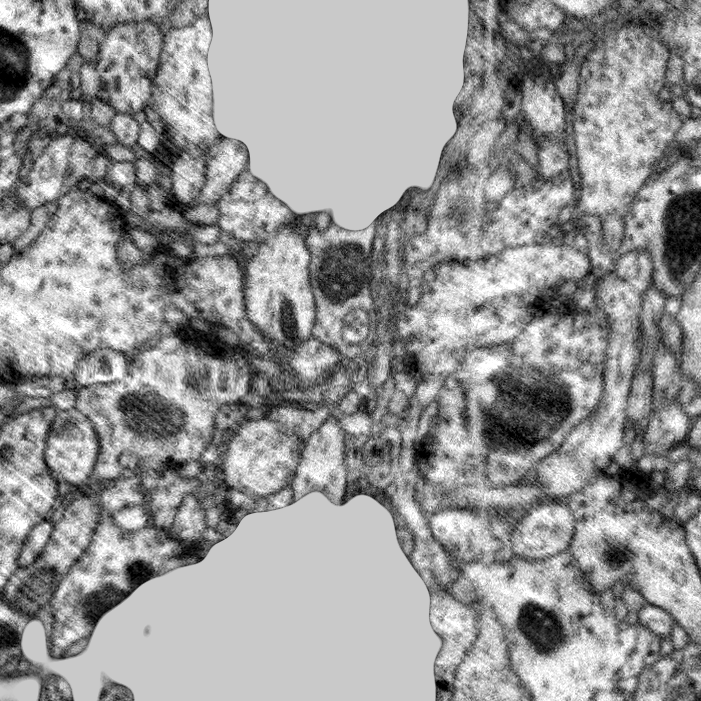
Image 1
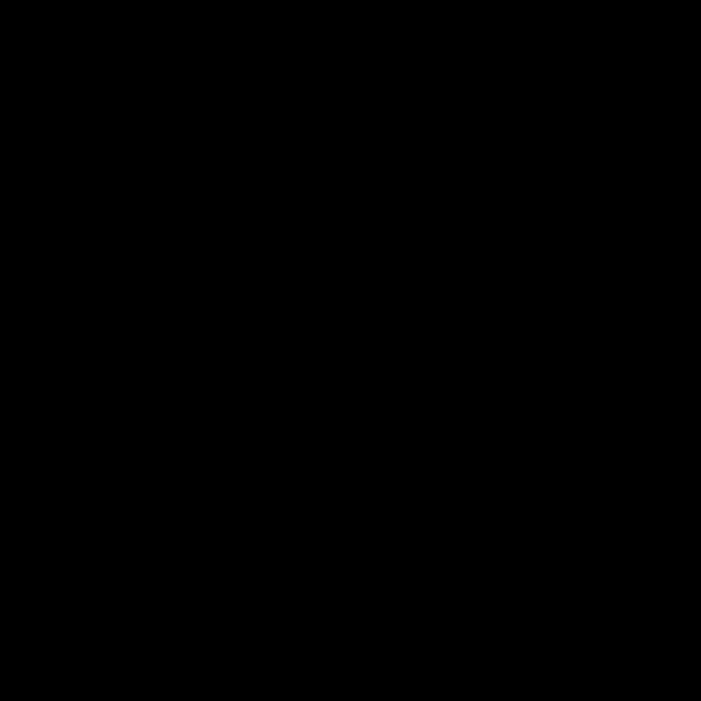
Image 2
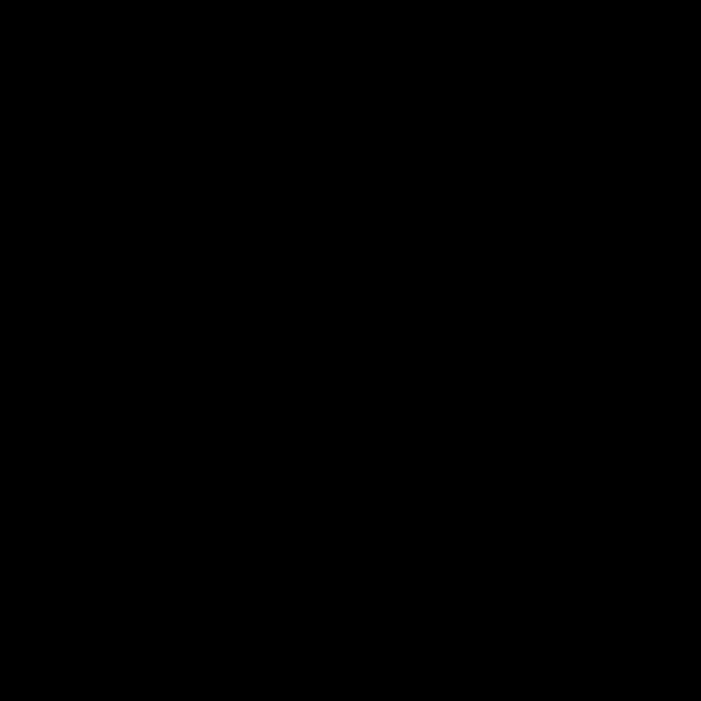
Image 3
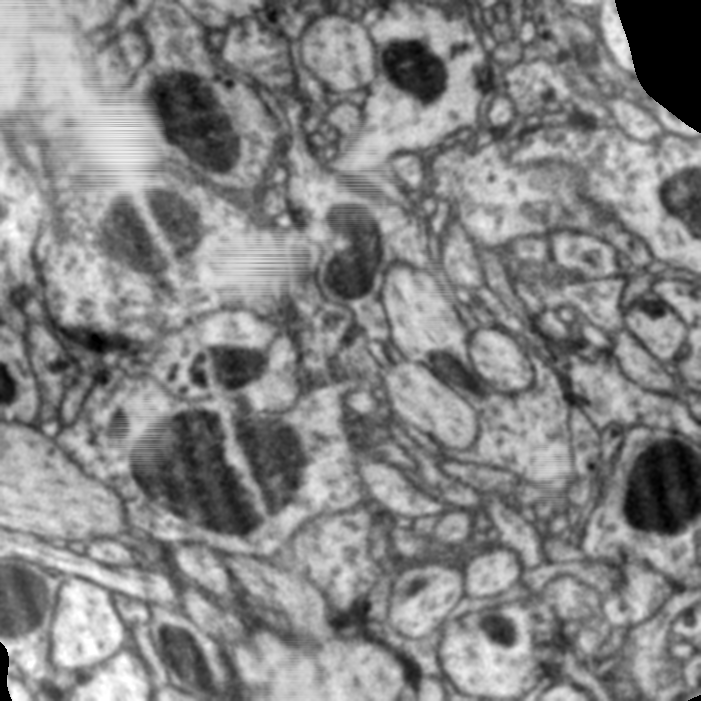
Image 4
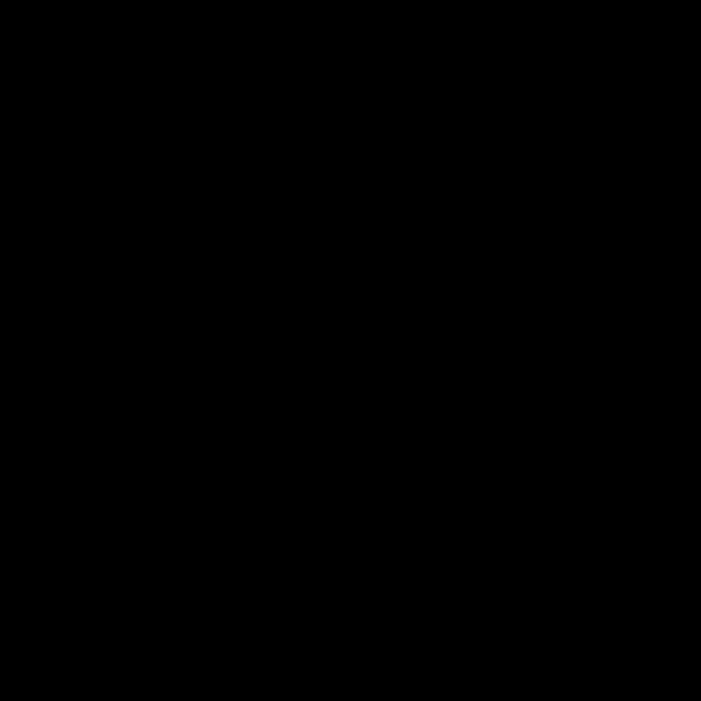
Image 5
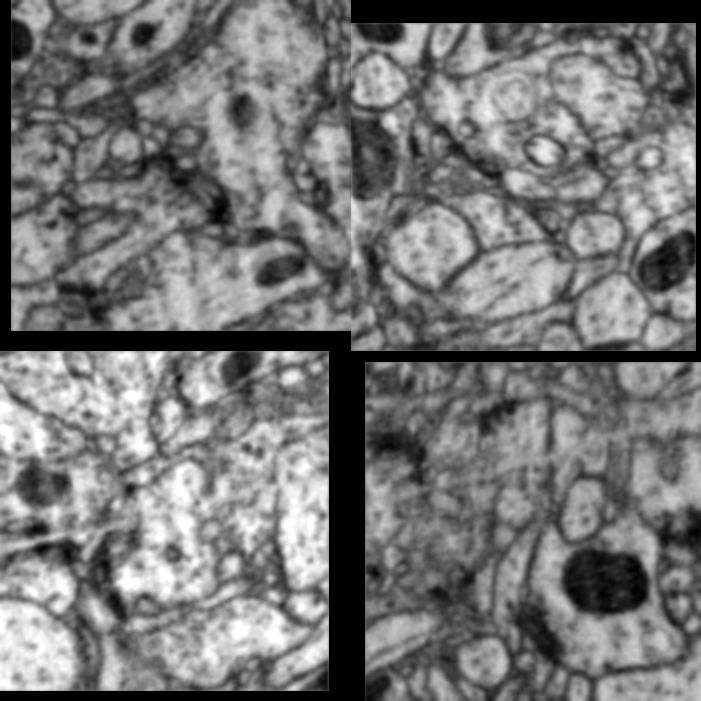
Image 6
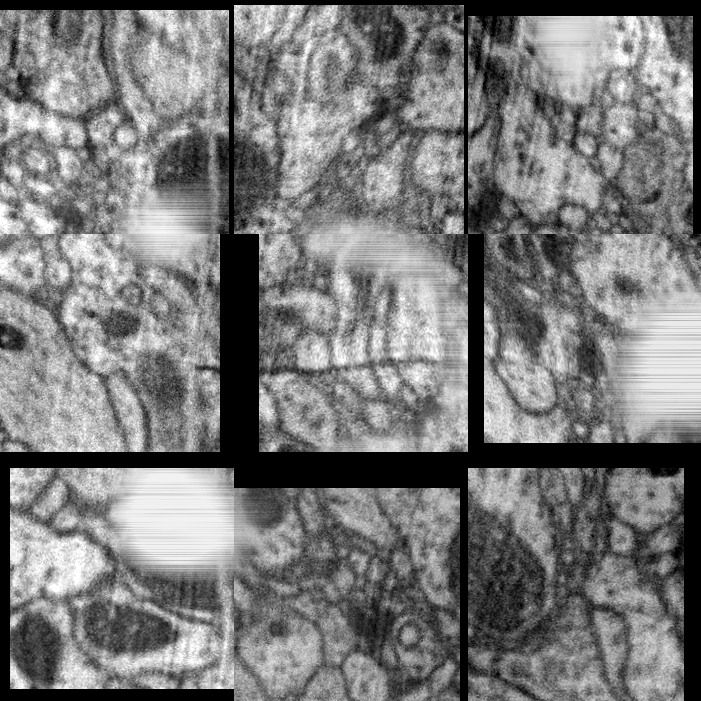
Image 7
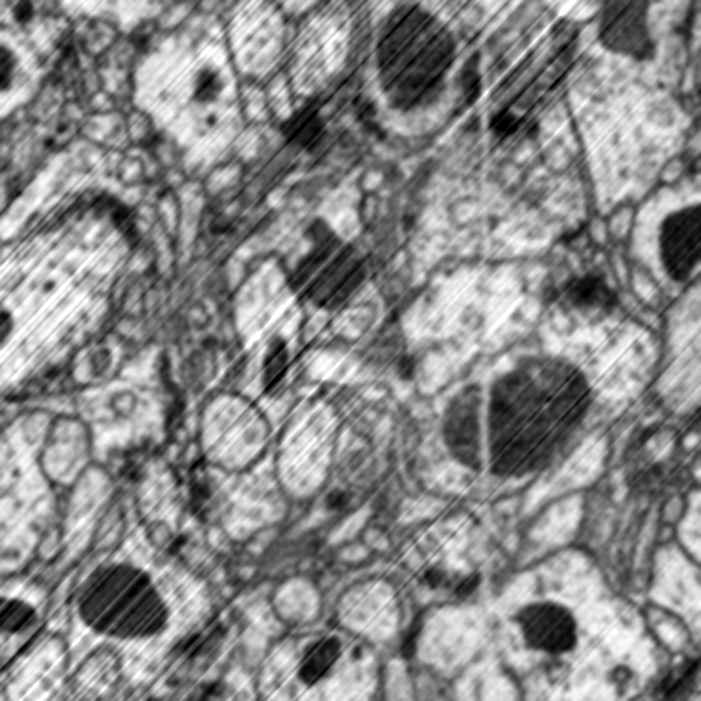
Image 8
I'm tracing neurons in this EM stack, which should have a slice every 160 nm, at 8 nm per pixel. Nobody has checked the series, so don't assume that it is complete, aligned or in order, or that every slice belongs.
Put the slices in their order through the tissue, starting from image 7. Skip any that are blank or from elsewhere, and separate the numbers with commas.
7, 4, 8, 1, 6

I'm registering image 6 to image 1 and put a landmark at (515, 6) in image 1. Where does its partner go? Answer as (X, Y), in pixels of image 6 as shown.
(45, 565)

